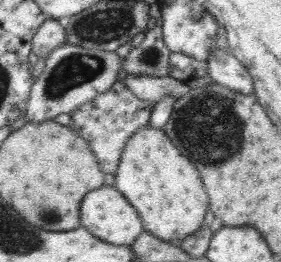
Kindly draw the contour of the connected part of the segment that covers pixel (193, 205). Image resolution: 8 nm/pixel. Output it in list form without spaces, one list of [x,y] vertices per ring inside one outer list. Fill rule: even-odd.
[[[145,125],[136,131],[122,150],[114,179],[113,186],[128,200],[128,203],[132,204],[132,207],[136,208],[143,221],[143,229],[154,237],[179,245],[184,237],[196,233],[203,224],[204,215],[209,208],[209,197],[199,171],[196,171],[196,167],[176,149],[164,130]]]

